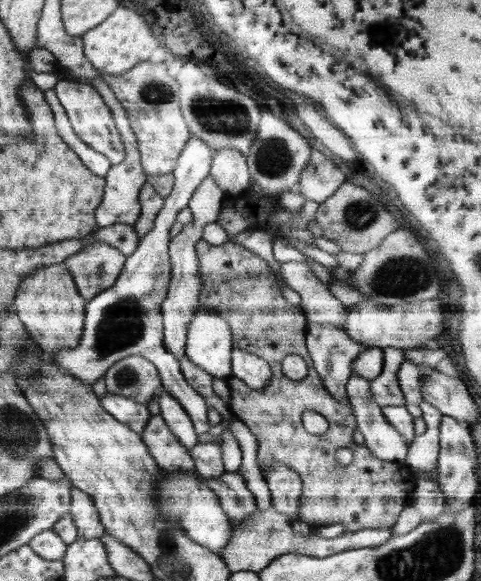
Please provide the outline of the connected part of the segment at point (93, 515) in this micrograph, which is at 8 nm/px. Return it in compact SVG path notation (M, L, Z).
M70 487L70 513L77 529L77 537L90 540L100 539L105 534L93 499L76 487Z

